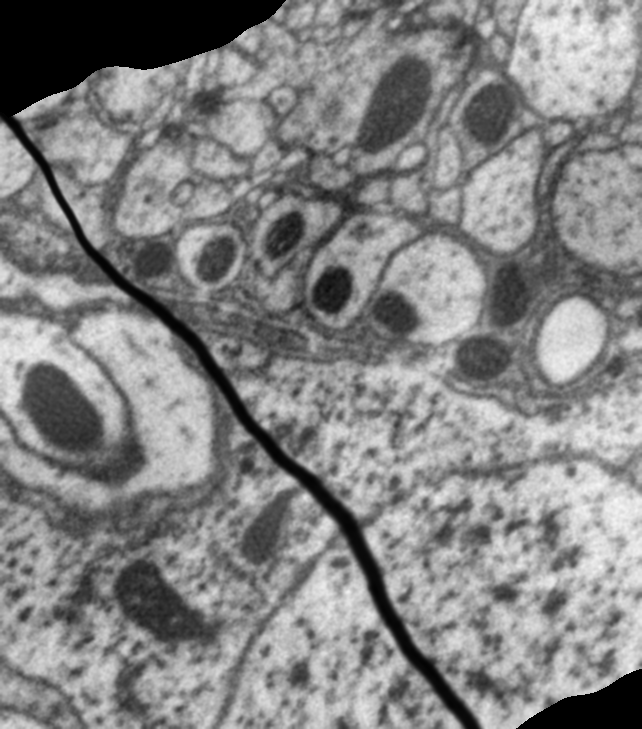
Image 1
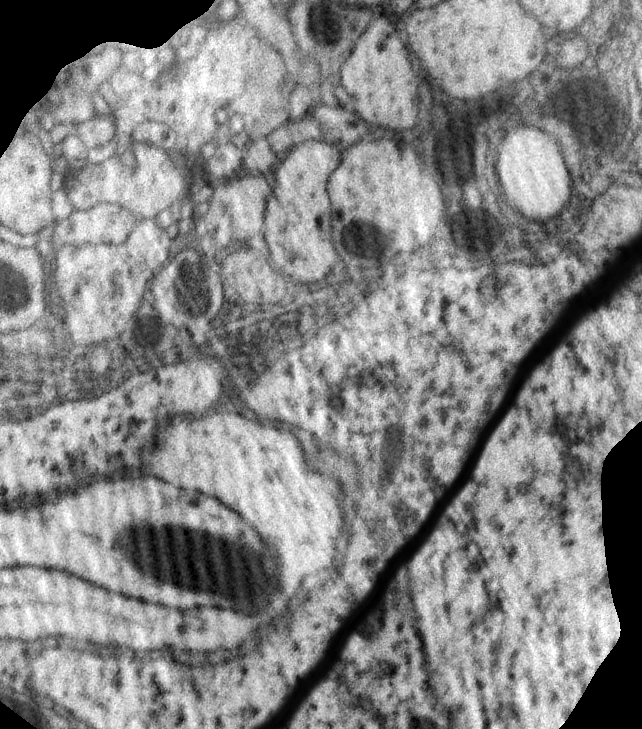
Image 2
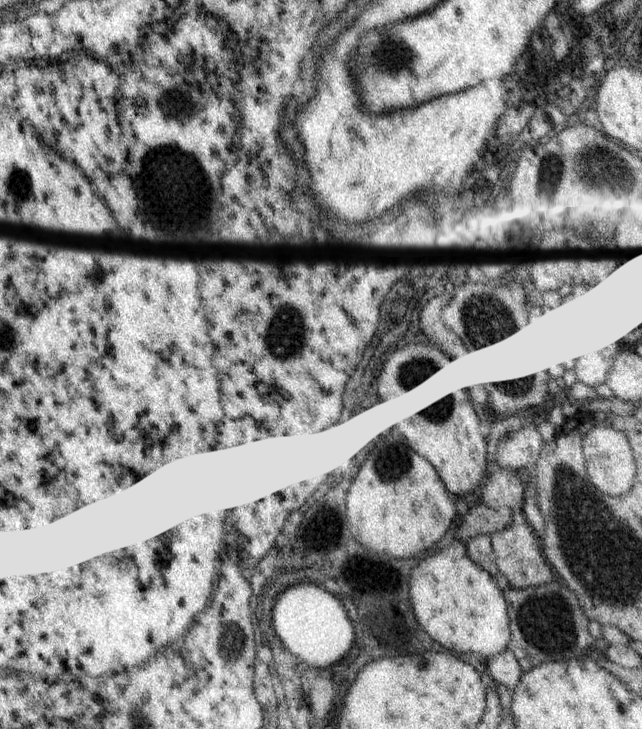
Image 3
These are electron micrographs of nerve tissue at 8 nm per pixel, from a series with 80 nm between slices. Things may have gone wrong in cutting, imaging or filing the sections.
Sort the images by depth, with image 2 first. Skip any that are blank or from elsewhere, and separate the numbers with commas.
2, 1, 3

